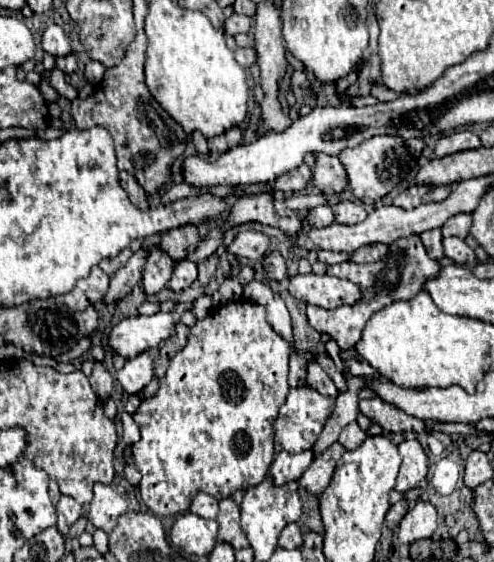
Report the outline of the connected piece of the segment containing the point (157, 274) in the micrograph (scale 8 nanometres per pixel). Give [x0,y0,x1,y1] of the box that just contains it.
[143,246,175,294]

